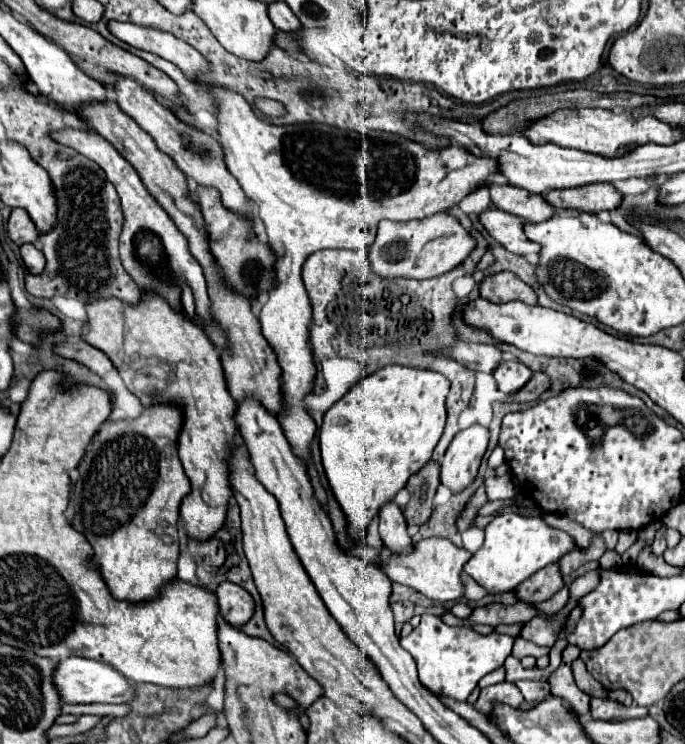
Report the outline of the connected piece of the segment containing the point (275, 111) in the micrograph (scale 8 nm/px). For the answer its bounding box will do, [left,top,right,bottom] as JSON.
[254,98,284,118]

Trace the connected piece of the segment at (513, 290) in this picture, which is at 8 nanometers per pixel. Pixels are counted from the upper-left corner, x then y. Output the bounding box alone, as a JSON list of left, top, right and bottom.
[480,272,536,304]

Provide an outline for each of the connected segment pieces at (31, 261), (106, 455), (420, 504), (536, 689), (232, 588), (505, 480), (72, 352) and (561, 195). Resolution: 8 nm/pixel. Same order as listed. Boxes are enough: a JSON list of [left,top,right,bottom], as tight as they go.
[[20,244,46,274],[70,404,190,602],[404,460,440,524],[516,680,550,702],[216,582,254,626],[484,474,516,500],[54,340,114,376],[542,184,622,212]]

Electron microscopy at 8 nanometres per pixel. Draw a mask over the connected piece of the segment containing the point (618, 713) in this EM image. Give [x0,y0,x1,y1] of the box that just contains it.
[590,698,648,720]

